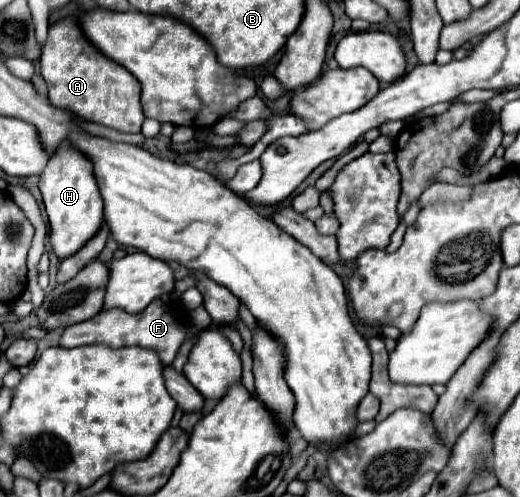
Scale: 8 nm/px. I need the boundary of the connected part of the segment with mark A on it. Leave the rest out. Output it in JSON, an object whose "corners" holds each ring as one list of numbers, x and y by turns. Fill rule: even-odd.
{"corners":[[65,17,49,27,49,37,41,53,41,75,49,87,49,101,55,107,71,109,85,121,99,123,121,133,139,133,145,121,139,95,139,81,119,63,101,55,83,35,77,21]]}

